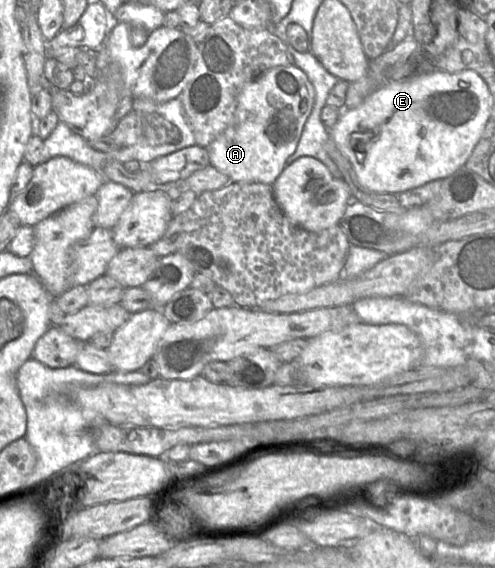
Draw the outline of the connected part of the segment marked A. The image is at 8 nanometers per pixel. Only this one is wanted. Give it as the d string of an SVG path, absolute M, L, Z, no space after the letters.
M295 65L289 66L278 66L266 70L260 74L257 78L247 83L239 97L238 104L235 113L235 119L233 123L217 137L208 147L207 151L209 154L210 165L218 169L220 172L227 175L231 182L259 182L268 185L272 185L278 176L282 173L285 168L285 162L289 156L291 156L297 148L304 124L312 112L315 102L315 90L307 75Z

